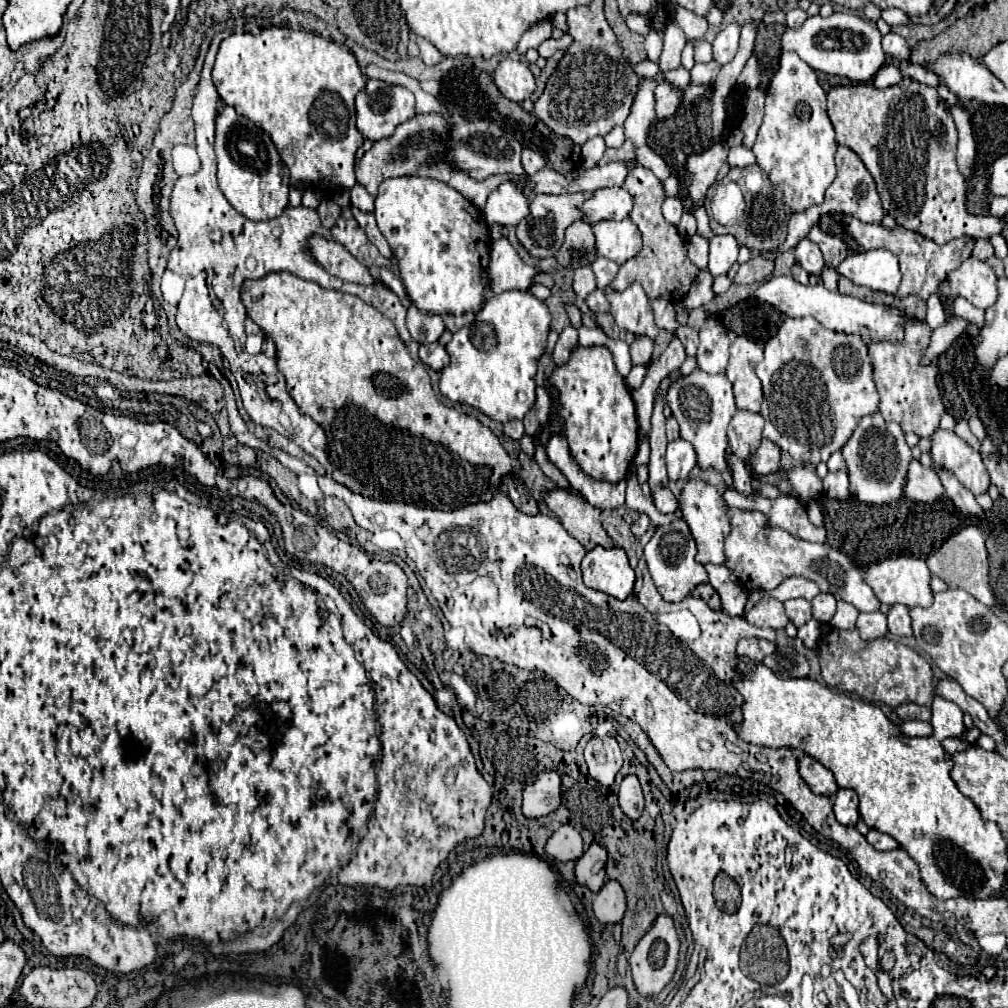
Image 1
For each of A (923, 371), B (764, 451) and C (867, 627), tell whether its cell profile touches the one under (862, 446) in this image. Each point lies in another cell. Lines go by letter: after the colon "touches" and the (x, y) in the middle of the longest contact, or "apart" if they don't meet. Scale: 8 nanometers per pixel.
A: touches (891, 421)
B: apart
C: apart

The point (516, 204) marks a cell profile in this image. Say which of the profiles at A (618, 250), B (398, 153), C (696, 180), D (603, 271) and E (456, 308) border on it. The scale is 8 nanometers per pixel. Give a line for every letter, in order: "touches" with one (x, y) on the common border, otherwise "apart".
A: apart
B: touches (495, 189)
C: apart
D: apart
E: touches (483, 217)

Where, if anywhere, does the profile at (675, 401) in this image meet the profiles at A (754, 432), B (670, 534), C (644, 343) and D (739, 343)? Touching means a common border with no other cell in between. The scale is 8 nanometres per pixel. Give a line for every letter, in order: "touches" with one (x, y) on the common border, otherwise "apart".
A: touches (727, 429)
B: apart
C: apart
D: touches (732, 390)

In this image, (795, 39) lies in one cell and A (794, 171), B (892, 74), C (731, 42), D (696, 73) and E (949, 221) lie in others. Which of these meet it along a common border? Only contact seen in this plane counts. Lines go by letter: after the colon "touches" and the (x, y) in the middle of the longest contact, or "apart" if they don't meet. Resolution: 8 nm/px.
A: touches (801, 59)
B: touches (878, 70)
C: apart
D: apart
E: touches (861, 82)

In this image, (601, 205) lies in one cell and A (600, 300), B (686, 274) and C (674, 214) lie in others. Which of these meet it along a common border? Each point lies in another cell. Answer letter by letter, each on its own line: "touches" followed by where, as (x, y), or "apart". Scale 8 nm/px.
A: apart
B: touches (632, 199)
C: apart

